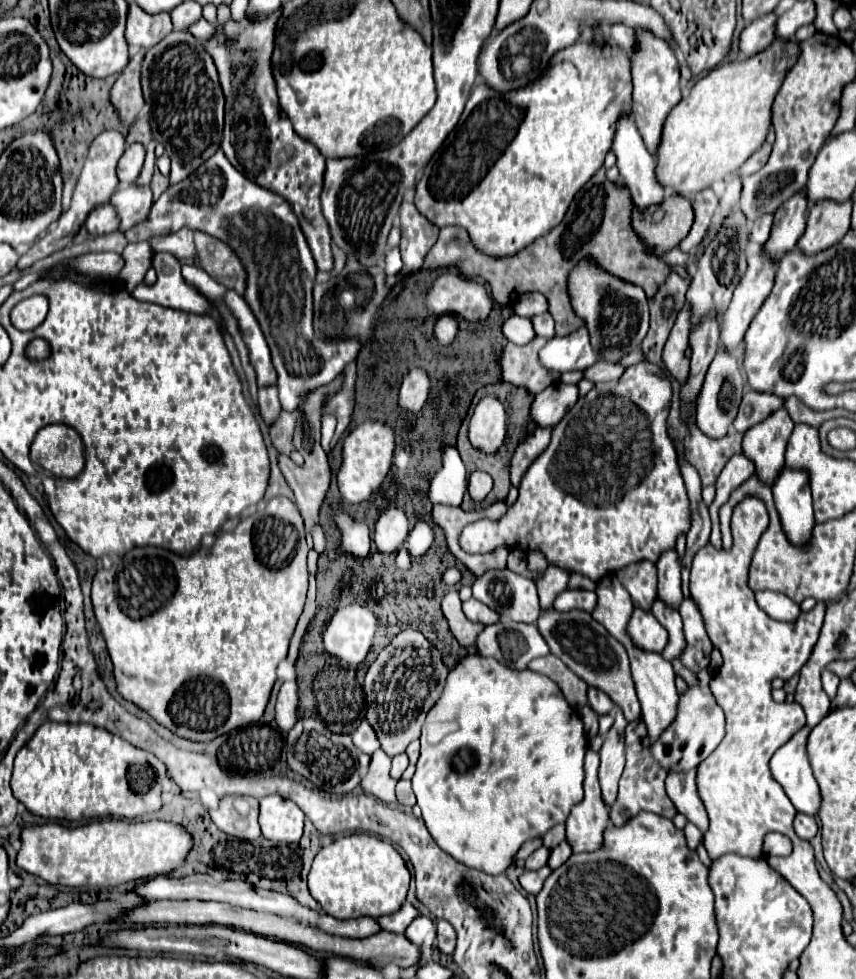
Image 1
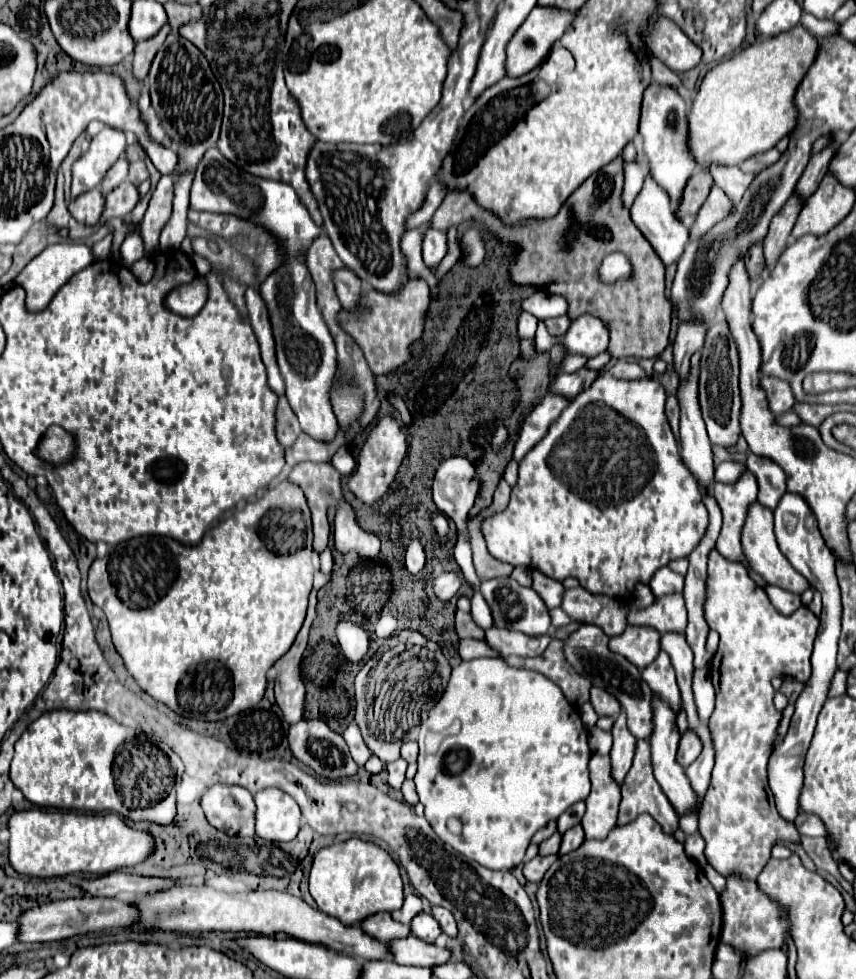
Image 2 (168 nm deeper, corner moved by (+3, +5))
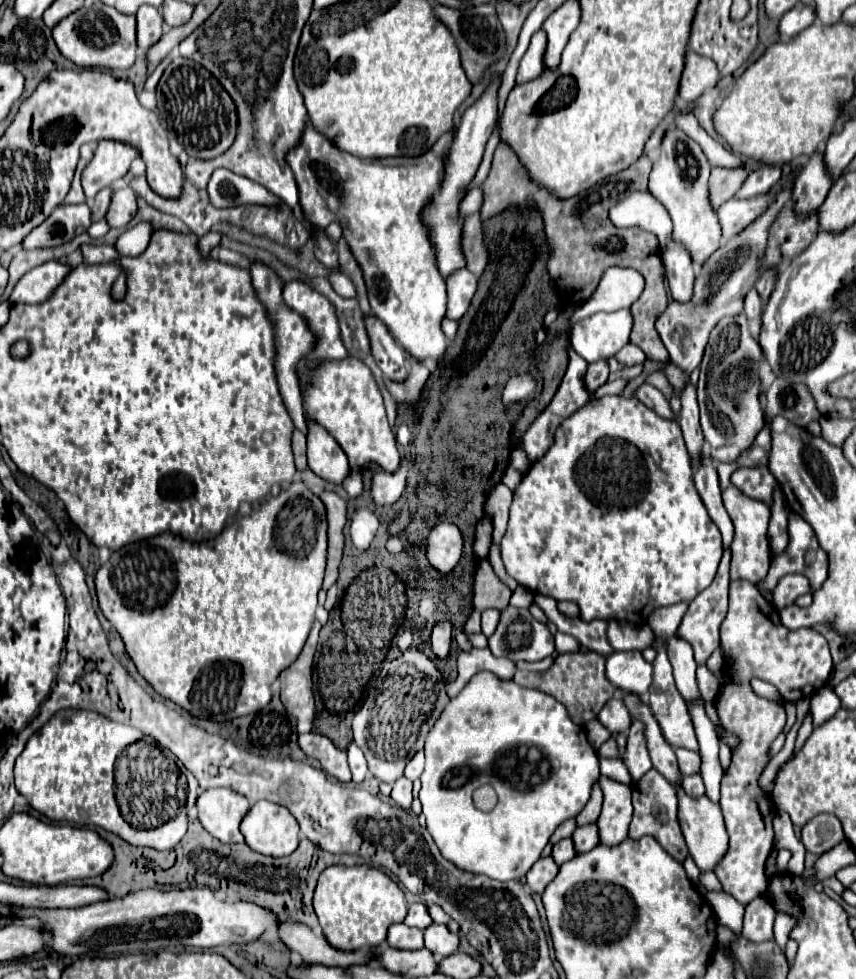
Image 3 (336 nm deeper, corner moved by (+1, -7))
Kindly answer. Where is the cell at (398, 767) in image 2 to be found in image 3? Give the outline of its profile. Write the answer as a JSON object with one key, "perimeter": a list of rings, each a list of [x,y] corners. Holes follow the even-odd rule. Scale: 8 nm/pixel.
{"perimeter":[[[403,776],[403,778],[399,778],[399,780],[393,784],[391,798],[393,798],[401,808],[409,810],[411,800],[413,800],[413,796],[411,796],[411,780],[407,780],[405,776]]]}

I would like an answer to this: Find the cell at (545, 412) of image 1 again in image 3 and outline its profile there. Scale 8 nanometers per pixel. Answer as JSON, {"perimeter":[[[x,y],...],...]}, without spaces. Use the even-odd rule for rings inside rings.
{"perimeter":[[[605,360],[589,364],[587,374],[585,374],[585,388],[593,394],[599,386],[603,386],[607,382],[607,376],[609,376],[609,368],[607,368]]]}

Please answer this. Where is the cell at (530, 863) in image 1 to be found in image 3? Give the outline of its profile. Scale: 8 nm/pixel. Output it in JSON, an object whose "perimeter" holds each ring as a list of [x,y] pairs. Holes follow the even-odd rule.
{"perimeter":[[[565,838],[565,840],[561,840],[559,844],[555,844],[553,846],[553,860],[555,860],[555,864],[563,864],[563,862],[567,862],[567,860],[571,860],[573,856],[575,856],[575,850],[573,850],[573,840],[571,838]]]}

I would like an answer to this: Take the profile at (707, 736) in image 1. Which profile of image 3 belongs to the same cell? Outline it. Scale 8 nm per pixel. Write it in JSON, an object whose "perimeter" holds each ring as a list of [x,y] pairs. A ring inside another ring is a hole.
{"perimeter":[[[689,774],[689,776],[683,776],[681,786],[683,786],[683,790],[685,790],[689,796],[701,796],[701,794],[705,794],[701,774]]]}

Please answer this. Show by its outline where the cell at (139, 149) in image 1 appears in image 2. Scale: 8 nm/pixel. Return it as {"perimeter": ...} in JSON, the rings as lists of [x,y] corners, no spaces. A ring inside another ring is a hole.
{"perimeter":[[[125,154],[109,168],[109,172],[105,174],[103,182],[101,182],[101,192],[107,194],[111,192],[115,186],[119,186],[123,180],[127,180],[127,170],[129,170],[129,162],[125,160]]]}

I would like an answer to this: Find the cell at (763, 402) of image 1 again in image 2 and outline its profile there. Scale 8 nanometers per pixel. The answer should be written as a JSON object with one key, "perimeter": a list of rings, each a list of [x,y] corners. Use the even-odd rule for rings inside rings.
{"perimeter":[[[761,376],[761,384],[767,392],[767,400],[775,414],[785,414],[793,408],[795,396],[793,396],[791,388],[787,386],[787,380],[781,380],[775,376]]]}

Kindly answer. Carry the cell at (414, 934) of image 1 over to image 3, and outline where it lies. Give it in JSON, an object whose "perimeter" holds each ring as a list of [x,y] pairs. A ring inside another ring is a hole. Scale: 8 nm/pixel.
{"perimeter":[[[431,924],[429,928],[425,928],[423,934],[425,934],[425,948],[431,950],[435,958],[445,958],[457,952],[459,938],[451,934],[445,926]]]}

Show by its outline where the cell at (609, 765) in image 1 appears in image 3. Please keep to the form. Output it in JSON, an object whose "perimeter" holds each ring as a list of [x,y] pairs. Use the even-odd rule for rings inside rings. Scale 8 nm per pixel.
{"perimeter":[[[635,720],[631,724],[629,734],[627,734],[627,746],[621,758],[625,760],[625,766],[631,774],[631,782],[637,782],[651,768],[651,760],[647,754],[645,738],[643,738],[643,722]]]}

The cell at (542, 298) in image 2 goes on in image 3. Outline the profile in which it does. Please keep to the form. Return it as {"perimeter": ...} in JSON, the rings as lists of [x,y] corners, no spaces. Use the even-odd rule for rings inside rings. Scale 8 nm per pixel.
{"perimeter":[[[609,266],[599,280],[599,288],[581,306],[575,308],[569,318],[569,326],[595,312],[613,312],[619,308],[629,308],[641,296],[643,286],[645,280],[635,268]]]}

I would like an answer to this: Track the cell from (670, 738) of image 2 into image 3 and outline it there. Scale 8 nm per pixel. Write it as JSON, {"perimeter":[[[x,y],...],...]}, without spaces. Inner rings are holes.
{"perimeter":[[[673,784],[675,792],[677,792],[677,818],[681,824],[681,832],[685,836],[689,854],[693,856],[695,864],[699,866],[699,870],[713,870],[715,864],[723,858],[723,854],[727,852],[727,832],[725,832],[725,824],[723,824],[723,816],[719,810],[719,804],[711,802],[707,796],[699,796],[697,800],[693,800],[693,796],[685,794],[681,784]]]}

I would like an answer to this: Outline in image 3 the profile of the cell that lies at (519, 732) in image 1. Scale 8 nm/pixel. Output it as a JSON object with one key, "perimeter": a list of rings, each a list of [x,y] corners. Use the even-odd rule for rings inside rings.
{"perimeter":[[[477,672],[477,676],[473,676],[469,680],[469,684],[455,696],[449,700],[449,704],[445,706],[443,714],[439,716],[437,724],[431,728],[427,740],[425,740],[425,770],[421,774],[421,790],[419,790],[419,800],[423,804],[423,814],[427,818],[427,830],[433,836],[433,840],[437,842],[441,854],[451,860],[453,864],[457,864],[459,868],[473,872],[473,874],[485,874],[493,880],[521,880],[527,870],[539,860],[545,844],[549,842],[549,836],[555,832],[555,828],[559,824],[563,824],[565,820],[577,816],[581,812],[581,808],[589,802],[593,784],[599,778],[599,758],[597,752],[593,750],[593,746],[587,742],[585,730],[577,724],[573,724],[573,720],[569,718],[569,714],[565,712],[565,706],[561,702],[557,702],[553,696],[531,690],[531,688],[521,688],[519,684],[515,684],[513,680],[501,680],[491,672]],[[479,784],[491,784],[497,792],[497,806],[491,812],[483,812],[479,808],[473,806],[471,794],[475,788],[479,788]]]}

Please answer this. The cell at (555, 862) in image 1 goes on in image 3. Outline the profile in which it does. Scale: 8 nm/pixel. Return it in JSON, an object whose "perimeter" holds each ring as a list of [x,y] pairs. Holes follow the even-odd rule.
{"perimeter":[[[589,824],[585,828],[577,828],[573,832],[573,844],[575,844],[575,852],[577,854],[585,854],[589,852],[591,848],[595,848],[599,844],[599,838],[597,838],[597,826],[595,824]]]}

